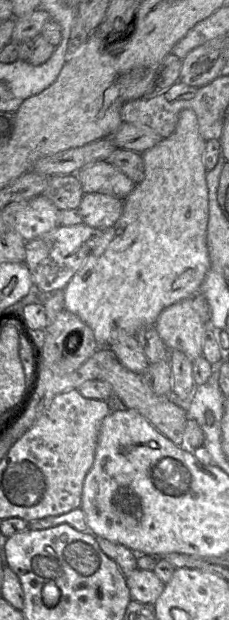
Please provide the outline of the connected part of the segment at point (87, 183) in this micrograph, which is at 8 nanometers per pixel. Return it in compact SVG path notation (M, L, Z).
M107 160L95 162L76 173L84 194L106 193L121 200L133 191L136 184Z

